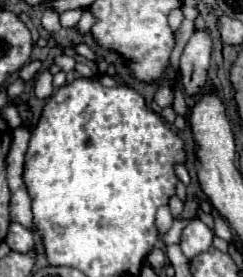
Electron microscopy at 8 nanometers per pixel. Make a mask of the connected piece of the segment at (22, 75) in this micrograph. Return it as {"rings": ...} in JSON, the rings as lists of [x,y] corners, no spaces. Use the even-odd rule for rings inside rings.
{"rings":[[[32,61],[32,63],[26,63],[20,73],[18,73],[18,79],[22,79],[24,83],[28,83],[30,79],[34,79],[34,75],[42,69],[42,63],[40,61]]]}

